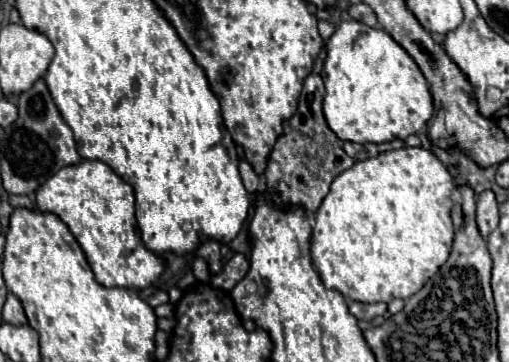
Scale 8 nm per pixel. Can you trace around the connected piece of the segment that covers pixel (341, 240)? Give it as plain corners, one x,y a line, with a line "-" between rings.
403,147
403,149
395,149
395,151
385,151
379,153
373,159
365,159
365,161
357,161
353,167
349,167
347,171
339,173
335,177
335,181
331,183
331,191
327,193
327,197
323,199
321,207
317,209
315,215
315,225
313,225
313,243
311,243
311,259
313,259
313,267
317,269
323,285
327,289
335,289
339,293
343,293
347,299
359,301
359,303
389,303
391,299
399,297
399,299
409,299
411,295
415,295
425,283
427,279
431,279
439,267
447,261
449,253
451,253
451,243
453,243
453,223
451,220
451,210
454,202
452,194
455,191
455,184
449,169
427,149
421,147

